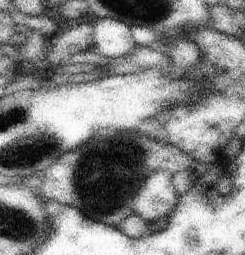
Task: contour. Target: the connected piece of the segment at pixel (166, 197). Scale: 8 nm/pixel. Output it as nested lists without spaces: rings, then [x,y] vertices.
[[[156,169],[138,187],[134,195],[132,211],[142,219],[154,223],[162,217],[169,217],[174,211],[179,195],[173,182],[173,173],[168,169]]]

